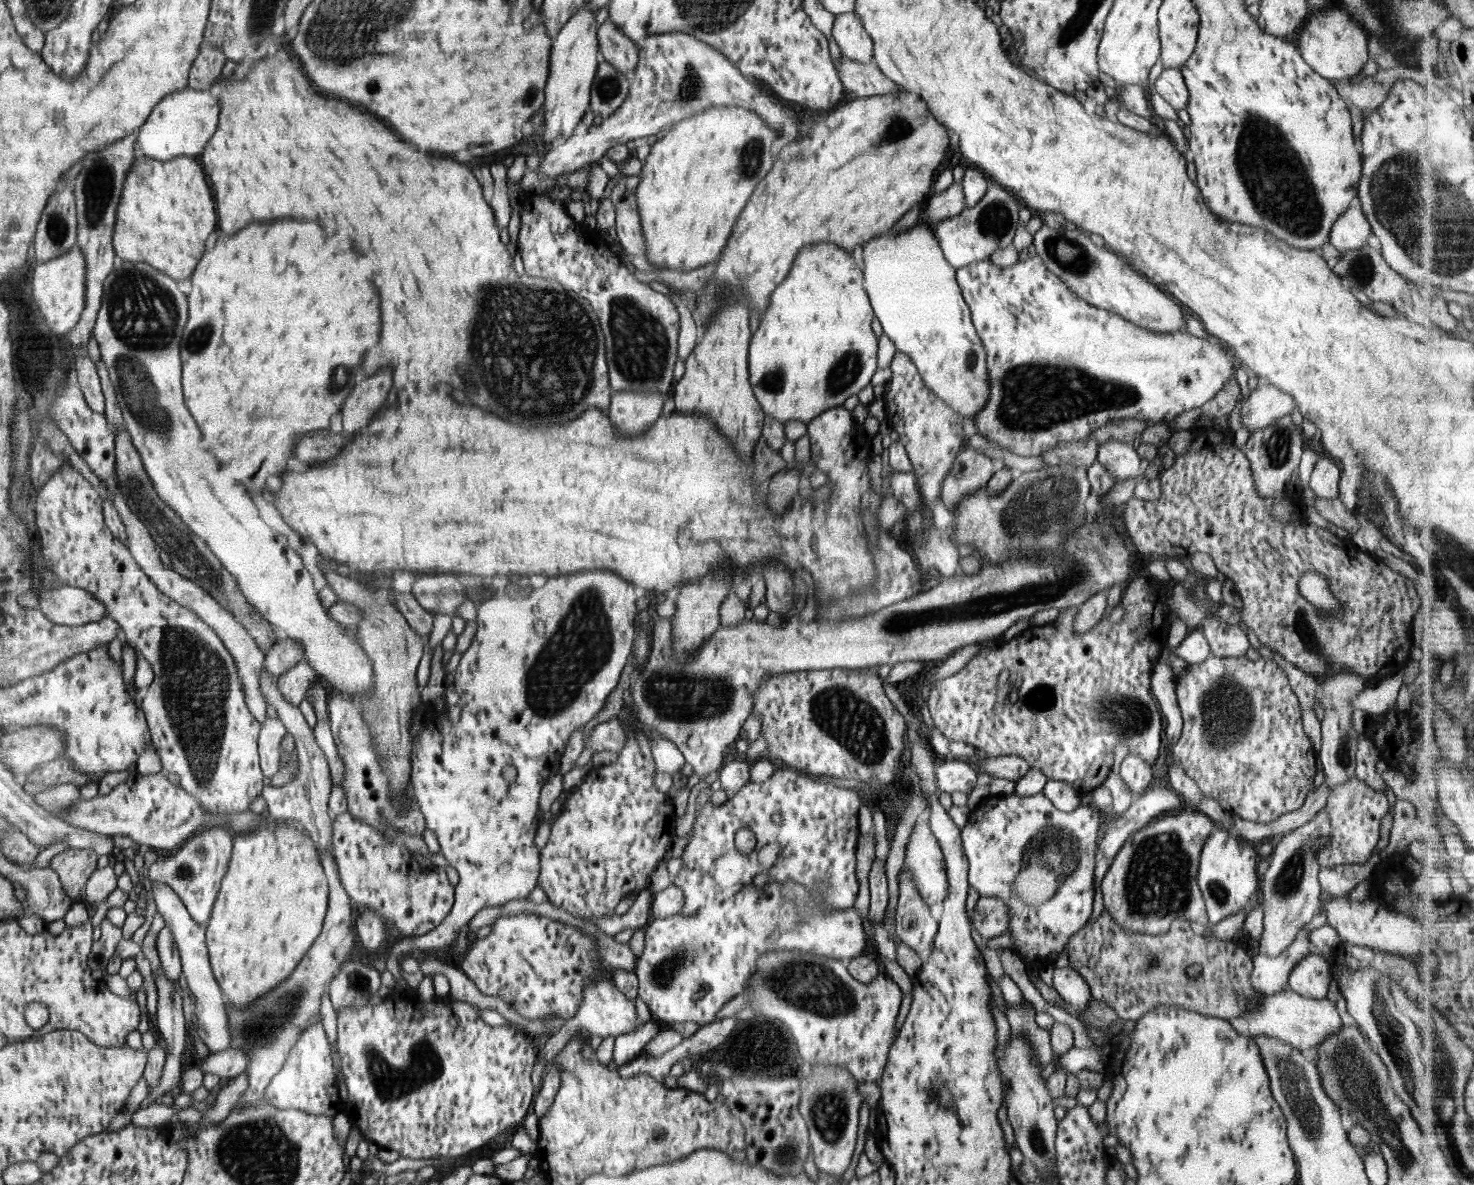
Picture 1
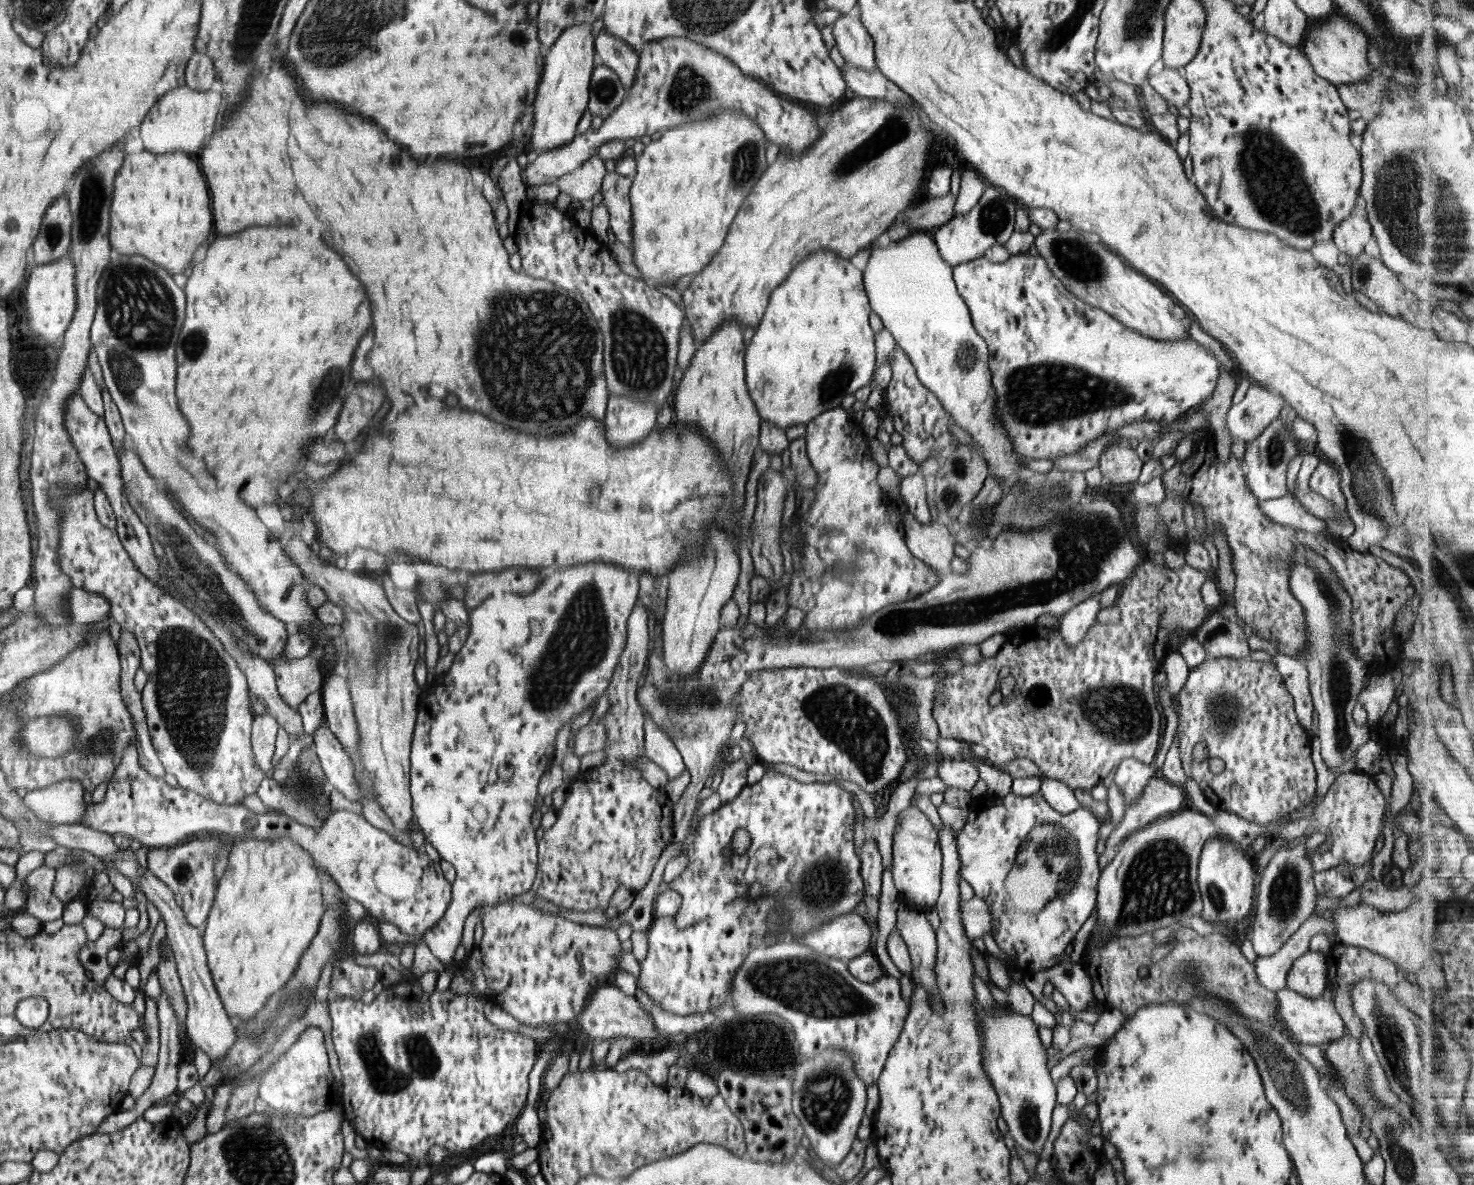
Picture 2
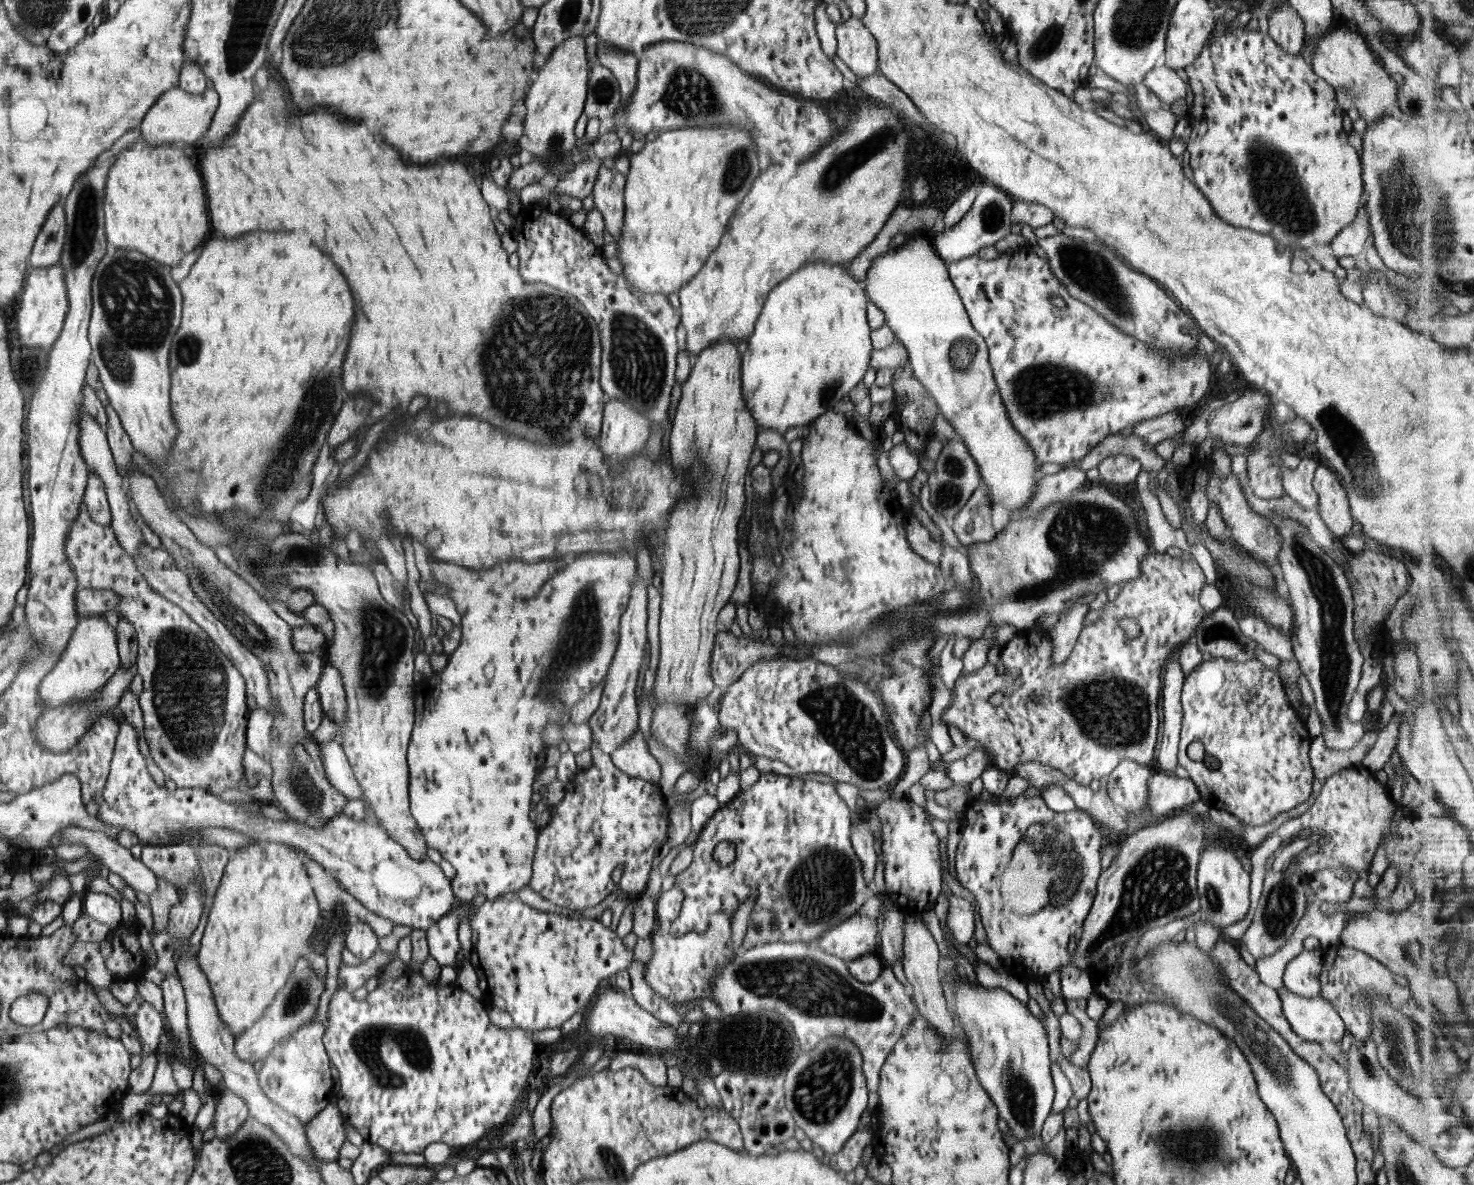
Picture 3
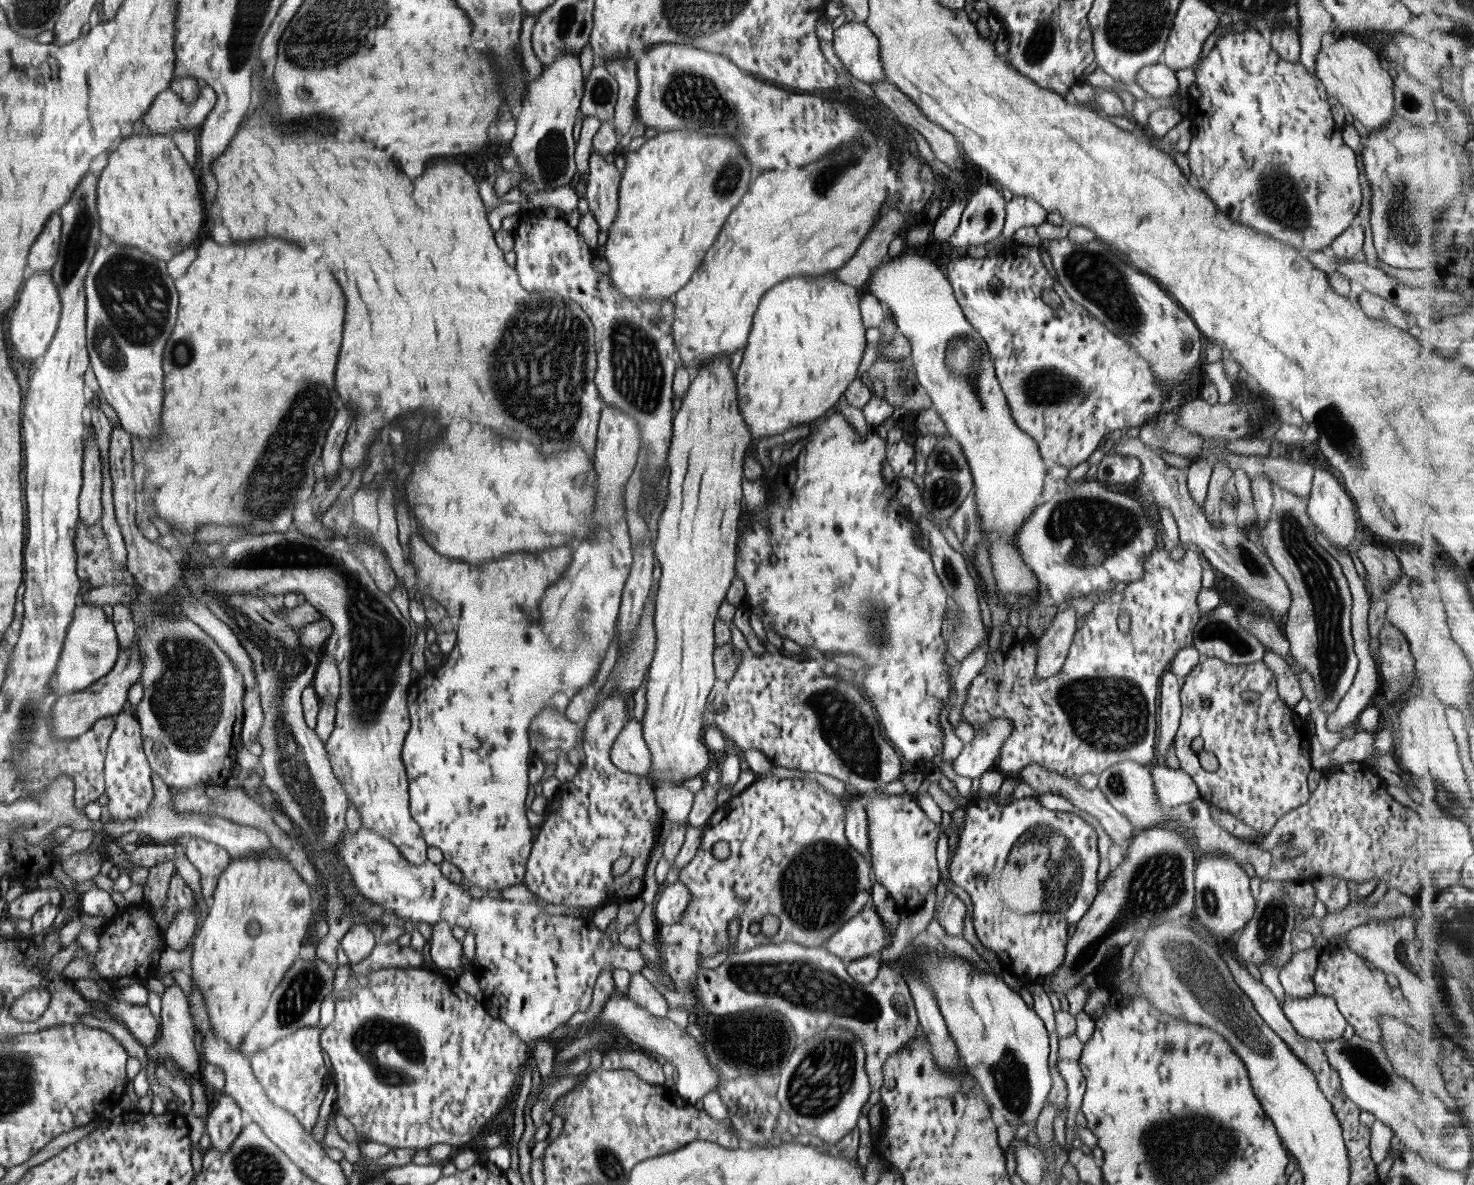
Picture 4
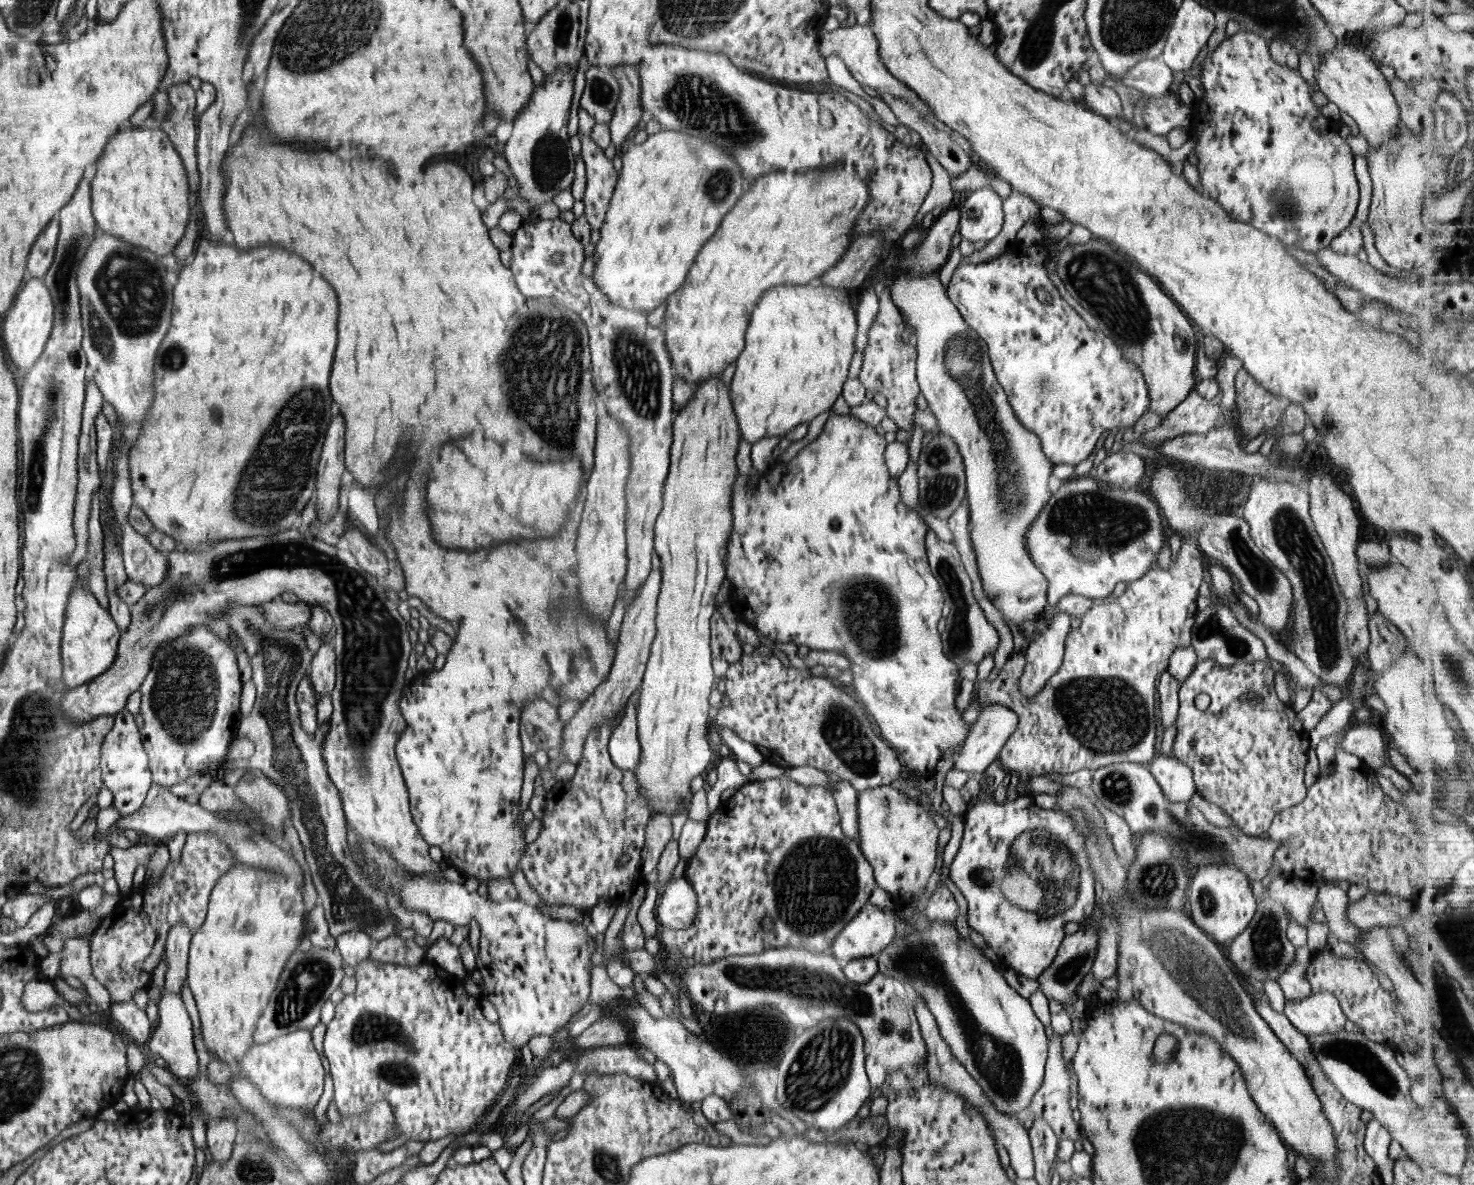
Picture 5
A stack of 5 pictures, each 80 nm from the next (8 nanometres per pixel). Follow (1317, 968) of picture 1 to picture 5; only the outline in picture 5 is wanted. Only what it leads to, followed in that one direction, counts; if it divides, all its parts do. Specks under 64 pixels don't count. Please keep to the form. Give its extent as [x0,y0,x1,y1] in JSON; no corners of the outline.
[1277,945,1314,1001]

